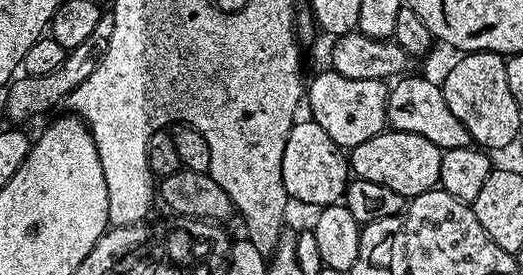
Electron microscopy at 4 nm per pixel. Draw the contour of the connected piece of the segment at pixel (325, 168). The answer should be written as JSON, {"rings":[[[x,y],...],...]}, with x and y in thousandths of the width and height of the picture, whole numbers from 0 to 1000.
{"rings":[[[598,433],[564,436],[558,476],[551,476],[551,520],[543,520],[543,593],[539,596],[539,662],[549,720],[556,735],[572,731],[577,745],[600,745],[598,753],[621,753],[644,745],[662,713],[662,680],[673,655],[669,589],[663,560],[635,502],[623,487],[620,462]]]}

